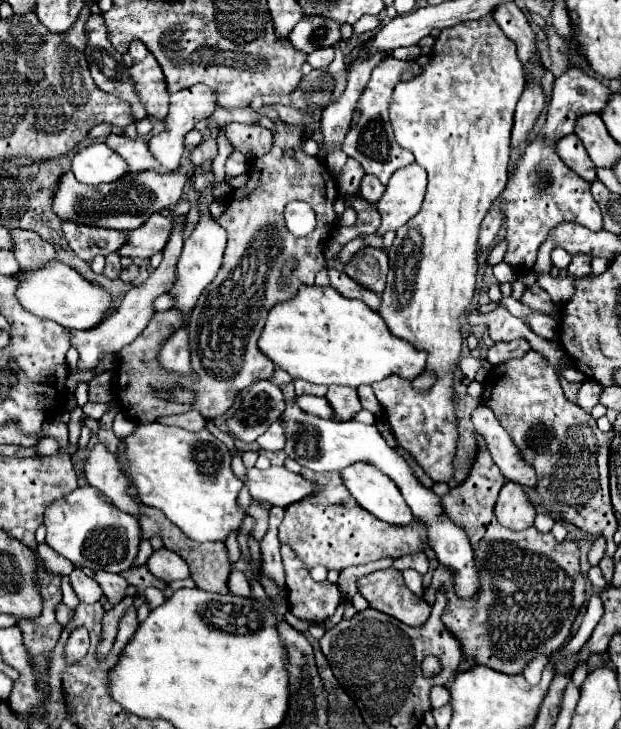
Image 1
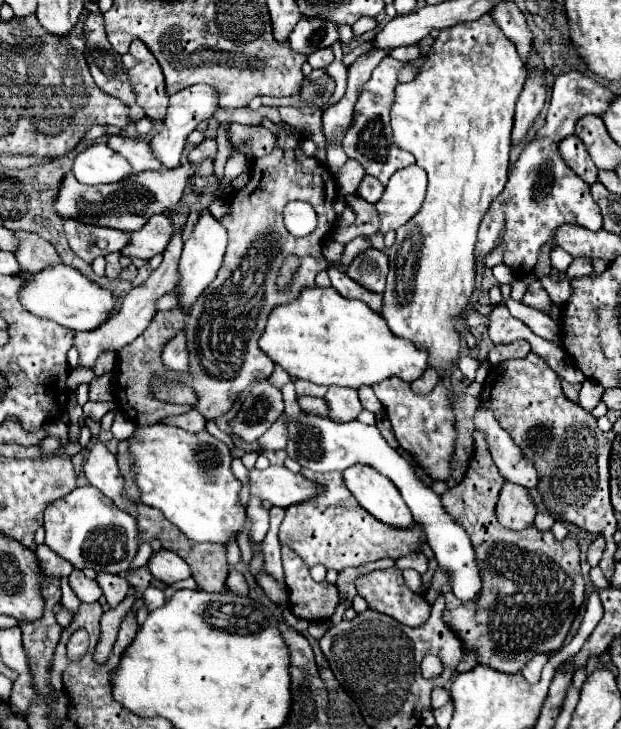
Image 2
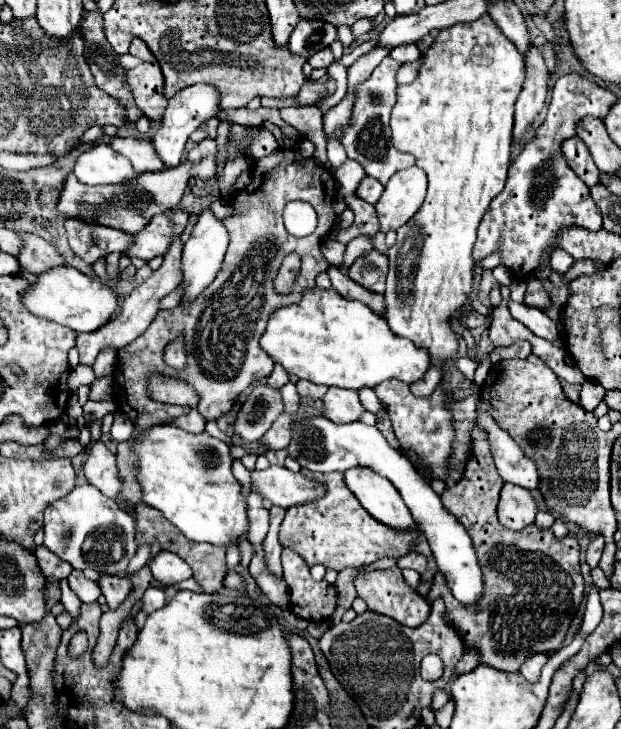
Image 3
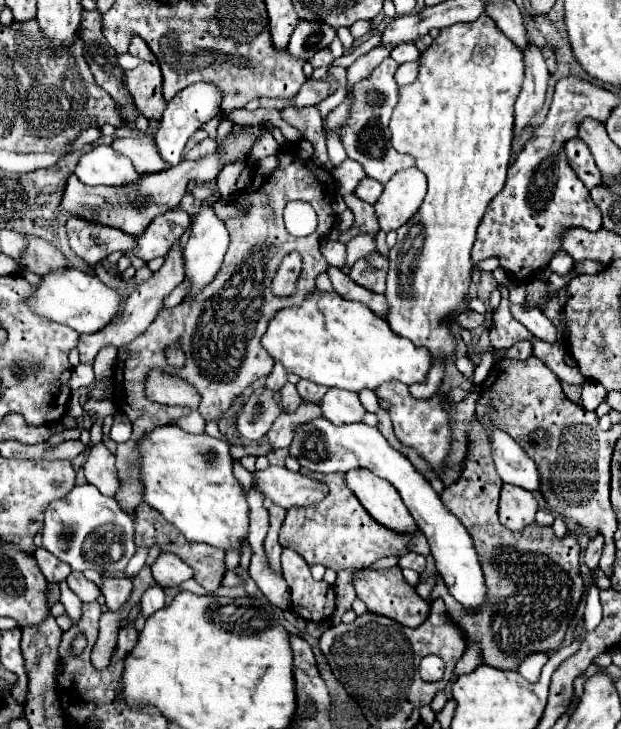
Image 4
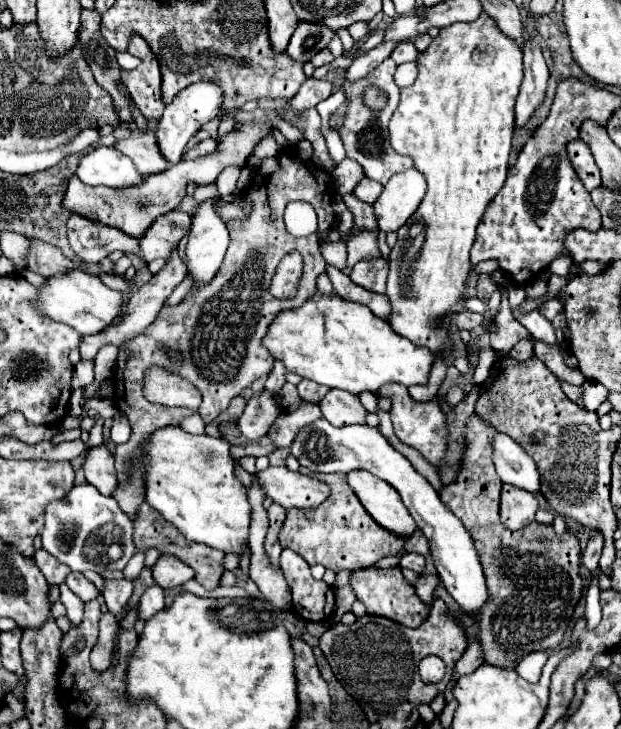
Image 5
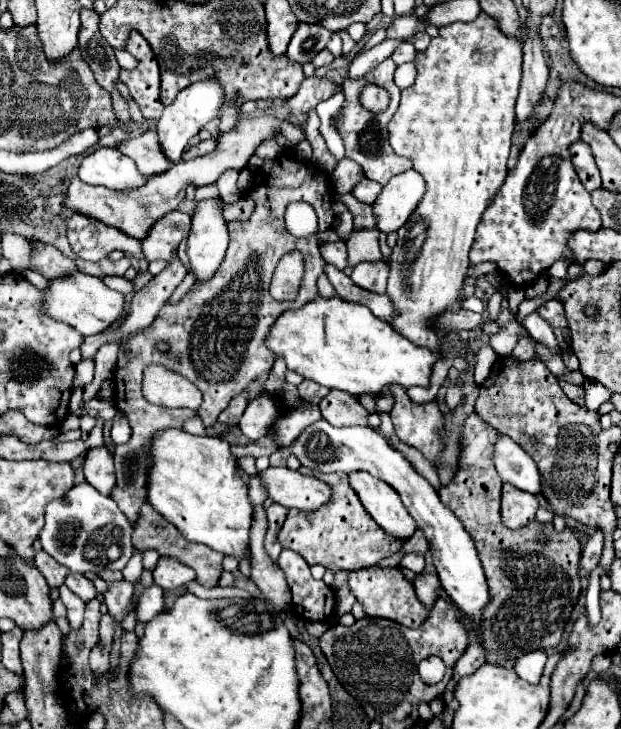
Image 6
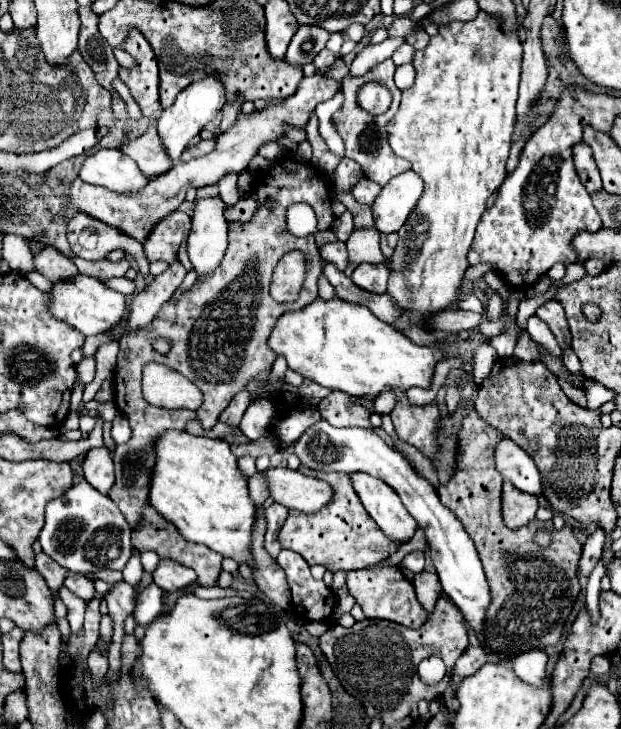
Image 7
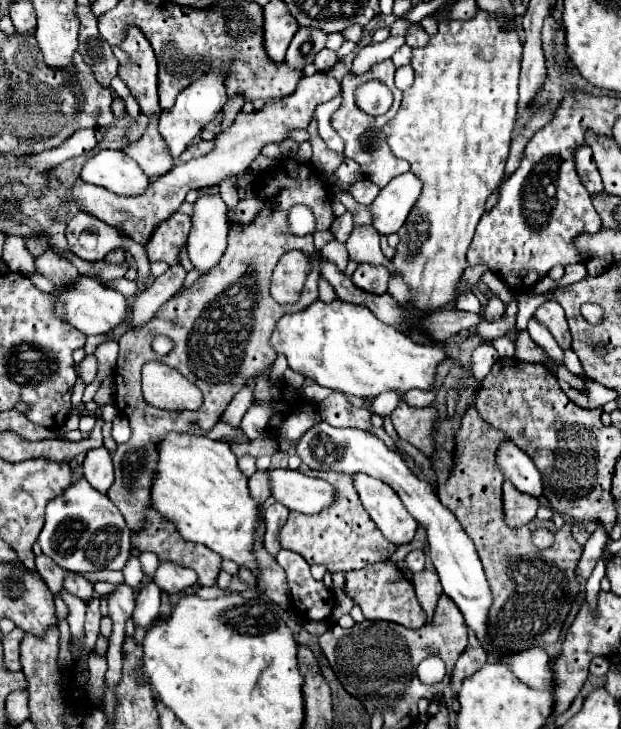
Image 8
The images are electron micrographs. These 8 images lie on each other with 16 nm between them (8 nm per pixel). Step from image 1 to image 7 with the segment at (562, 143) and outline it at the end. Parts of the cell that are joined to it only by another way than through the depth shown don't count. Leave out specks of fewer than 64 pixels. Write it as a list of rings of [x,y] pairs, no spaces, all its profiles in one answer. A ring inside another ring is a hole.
[[[576,144],[574,146],[574,166],[576,166],[576,172],[582,180],[582,184],[586,186],[586,190],[590,194],[596,190],[602,190],[600,172],[596,168],[596,162],[592,158],[592,148],[588,144]]]

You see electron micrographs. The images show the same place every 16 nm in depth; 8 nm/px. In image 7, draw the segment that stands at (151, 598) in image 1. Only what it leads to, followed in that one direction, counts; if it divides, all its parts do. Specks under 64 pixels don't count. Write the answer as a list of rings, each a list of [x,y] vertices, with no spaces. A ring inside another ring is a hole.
[[[152,582],[136,598],[136,608],[134,608],[136,624],[140,626],[150,624],[160,614],[160,608],[162,608],[162,590]]]

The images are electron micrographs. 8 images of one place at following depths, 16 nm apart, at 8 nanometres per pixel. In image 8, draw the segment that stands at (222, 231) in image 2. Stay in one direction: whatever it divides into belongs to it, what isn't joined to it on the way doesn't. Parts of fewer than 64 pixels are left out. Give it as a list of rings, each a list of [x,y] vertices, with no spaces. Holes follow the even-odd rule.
[[[220,194],[200,196],[192,212],[188,256],[196,270],[206,274],[220,262],[228,238],[228,208]]]

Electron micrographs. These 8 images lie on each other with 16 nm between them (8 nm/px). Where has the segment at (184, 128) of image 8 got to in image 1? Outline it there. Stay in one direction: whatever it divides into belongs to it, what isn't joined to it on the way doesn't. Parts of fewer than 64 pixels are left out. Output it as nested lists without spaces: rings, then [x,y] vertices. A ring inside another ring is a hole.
[[[196,84],[192,88],[184,88],[184,90],[180,90],[180,92],[176,92],[176,94],[170,96],[170,108],[168,108],[164,130],[160,134],[156,134],[156,136],[150,138],[152,154],[160,162],[162,170],[176,170],[180,166],[180,158],[182,158],[182,152],[184,152],[184,136],[188,132],[192,132],[194,126],[200,120],[210,118],[212,112],[216,110],[216,106],[218,106],[216,92],[212,92],[212,88],[202,86],[202,84]]]

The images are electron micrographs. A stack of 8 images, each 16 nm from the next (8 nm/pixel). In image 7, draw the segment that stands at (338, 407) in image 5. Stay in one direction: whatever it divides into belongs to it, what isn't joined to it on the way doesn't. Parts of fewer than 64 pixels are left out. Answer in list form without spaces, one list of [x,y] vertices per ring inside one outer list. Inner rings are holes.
[[[334,390],[330,396],[326,396],[318,404],[322,420],[326,420],[332,426],[358,426],[358,428],[372,428],[370,424],[370,412],[366,408],[360,408],[350,402],[350,396],[344,392]]]

